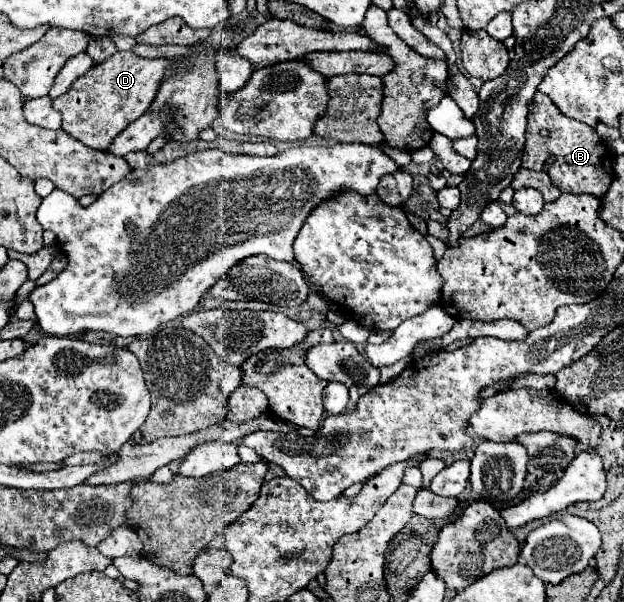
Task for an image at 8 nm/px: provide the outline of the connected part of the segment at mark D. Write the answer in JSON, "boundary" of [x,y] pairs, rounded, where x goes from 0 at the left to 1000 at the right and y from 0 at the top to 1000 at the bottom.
{"boundary":[[[188,85],[165,105],[146,111],[136,125],[130,125],[114,148],[85,164],[85,178],[101,191],[101,214],[127,231],[130,238],[171,251],[181,231],[204,211],[204,204],[226,194],[252,161],[252,148],[258,145],[277,98],[229,98],[213,85]]]}

